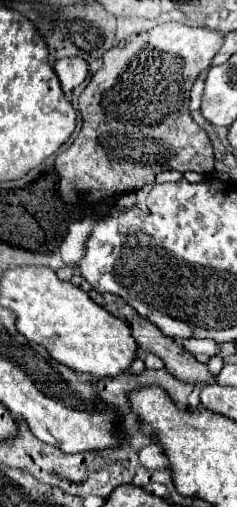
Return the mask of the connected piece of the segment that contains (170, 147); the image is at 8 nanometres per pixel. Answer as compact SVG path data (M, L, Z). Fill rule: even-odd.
M167 22L151 30L131 34L113 46L103 56L103 66L95 72L89 86L79 96L79 112L83 116L81 132L77 134L75 142L57 156L55 166L61 178L61 196L67 202L73 202L73 190L77 190L87 200L101 200L121 192L135 192L147 184L153 184L153 178L163 168L211 174L213 146L207 132L195 124L189 114L189 90L199 72L211 66L211 60L221 46L221 34L179 22Z

